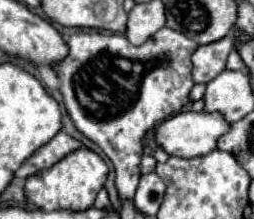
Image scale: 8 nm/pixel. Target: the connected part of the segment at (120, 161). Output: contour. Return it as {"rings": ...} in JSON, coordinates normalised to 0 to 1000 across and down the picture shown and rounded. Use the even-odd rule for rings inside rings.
{"rings":[[[646,119],[559,210],[512,201],[488,155],[402,155],[402,146],[291,155],[268,174],[268,210],[276,210],[276,247],[220,301],[220,338],[244,374],[236,420],[252,438],[252,484],[291,575],[339,630],[378,648],[441,731],[457,776],[465,886],[496,913],[520,913],[551,822],[543,749],[559,721],[559,630],[614,566],[669,539],[677,521],[701,521],[740,475],[748,457],[740,429],[764,393],[748,347],[748,320],[756,320],[748,247],[780,219],[780,201],[756,174],[724,164],[717,146]]]}

